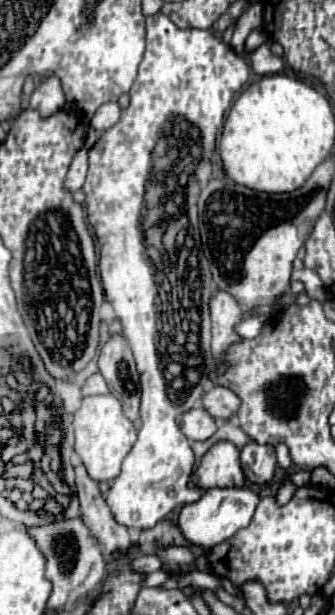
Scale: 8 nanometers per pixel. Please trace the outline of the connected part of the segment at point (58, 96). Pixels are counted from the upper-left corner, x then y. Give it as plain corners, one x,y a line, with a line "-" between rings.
43,78
35,92
31,94
31,108
41,114
41,118
49,118
65,108
65,96
61,94
61,84
57,78

